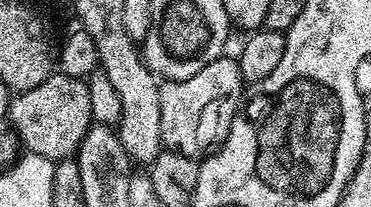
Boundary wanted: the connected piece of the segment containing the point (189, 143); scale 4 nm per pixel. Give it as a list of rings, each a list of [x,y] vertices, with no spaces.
[[[224,54],[209,62],[205,70],[197,70],[193,78],[160,83],[161,138],[166,151],[203,158],[228,139],[235,112],[240,111],[245,96],[243,75],[238,59]]]

